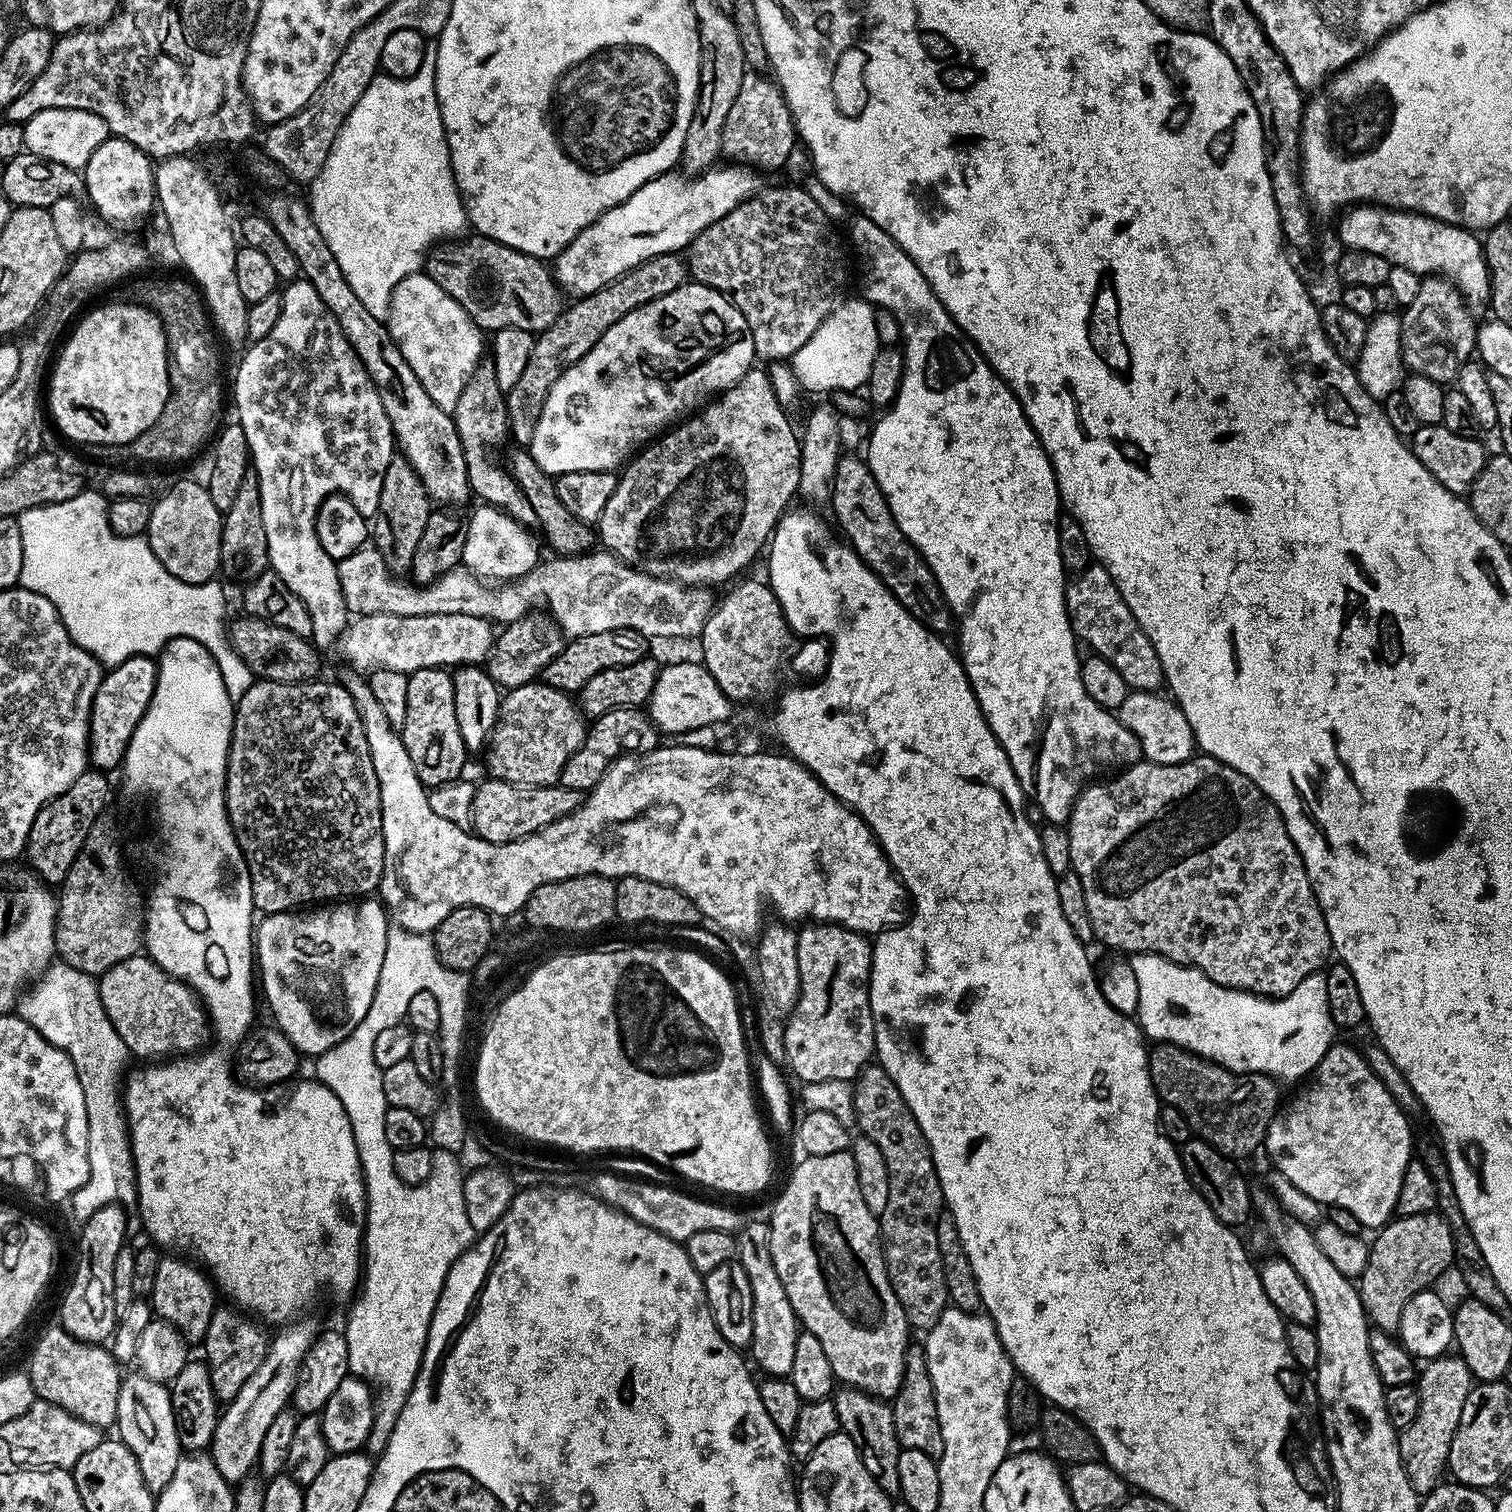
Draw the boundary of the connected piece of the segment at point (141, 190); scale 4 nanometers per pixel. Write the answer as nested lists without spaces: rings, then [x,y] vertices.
[[[109,135],[82,170],[87,196],[92,198],[97,210],[112,224],[140,224],[157,207],[156,174],[154,161],[134,142],[126,142],[121,136]]]

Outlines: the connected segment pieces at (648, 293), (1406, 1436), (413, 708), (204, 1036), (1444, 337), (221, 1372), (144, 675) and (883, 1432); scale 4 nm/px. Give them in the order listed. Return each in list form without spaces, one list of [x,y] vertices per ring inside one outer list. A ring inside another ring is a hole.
[[[675,252],[658,254],[590,295],[573,299],[560,313],[560,317],[533,339],[526,370],[522,370],[518,386],[506,394],[511,439],[516,439],[515,443],[520,446],[531,445],[534,426],[538,426],[538,418],[542,418],[542,406],[546,406],[550,386],[562,378],[565,370],[577,364],[600,341],[602,334],[606,334],[606,330],[617,327],[626,314],[646,306],[646,302],[654,302],[678,290],[689,280],[690,273],[683,255]]]
[[[1445,1354],[1427,1361],[1418,1376],[1420,1409],[1409,1428],[1399,1433],[1400,1457],[1406,1470],[1406,1478],[1417,1494],[1434,1491],[1446,1476],[1450,1442],[1458,1430],[1462,1408],[1472,1393],[1474,1377],[1459,1354]]]
[[[427,668],[408,676],[406,722],[402,729],[404,745],[414,762],[414,770],[424,787],[431,790],[461,779],[466,749],[458,718],[454,714],[454,682],[448,668]]]
[[[146,954],[124,959],[104,972],[97,984],[103,1009],[133,1057],[160,1060],[178,1053],[192,1054],[207,1045],[211,1027],[199,997],[190,986],[166,975]]]
[[[1426,276],[1418,286],[1418,295],[1403,309],[1402,336],[1404,366],[1409,373],[1448,386],[1455,381],[1462,366],[1476,352],[1477,321],[1472,321],[1473,309],[1465,302],[1460,289],[1447,276]]]
[[[217,1307],[210,1318],[210,1326],[206,1326],[206,1334],[202,1341],[202,1349],[204,1348],[202,1356],[210,1370],[210,1386],[214,1390],[217,1401],[220,1402],[234,1399],[238,1390],[246,1386],[246,1378],[250,1378],[250,1374],[254,1374],[254,1370],[262,1366],[270,1343],[269,1333],[264,1333],[259,1328],[261,1325],[251,1315],[235,1307],[227,1307]]]
[[[150,656],[126,658],[117,668],[109,668],[101,675],[100,685],[92,699],[92,713],[88,723],[88,758],[93,769],[105,774],[124,763],[126,746],[142,722],[142,714],[150,706],[156,685],[156,660]]]
[[[840,1386],[835,1389],[832,1405],[834,1410],[838,1410],[840,1431],[845,1432],[856,1443],[862,1462],[866,1470],[870,1470],[874,1482],[878,1482],[878,1486],[889,1498],[899,1497],[898,1458],[902,1449],[894,1430],[891,1403],[878,1396],[869,1396],[860,1388]]]

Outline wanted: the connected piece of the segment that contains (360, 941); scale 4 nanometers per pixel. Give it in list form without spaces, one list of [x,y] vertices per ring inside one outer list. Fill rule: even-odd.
[[[356,898],[351,902],[332,902],[327,906],[316,906],[311,910],[293,910],[290,912],[270,912],[263,917],[264,920],[255,925],[254,928],[254,958],[258,963],[258,982],[264,986],[262,996],[268,999],[268,1008],[272,1011],[275,1027],[281,1028],[290,1038],[297,1052],[305,1057],[315,1058],[321,1056],[326,1050],[338,1046],[342,1038],[366,1018],[366,1010],[370,1010],[370,1002],[374,1002],[374,990],[378,986],[378,974],[382,974],[382,958],[386,958],[386,942],[388,941],[388,929],[390,917],[381,901],[376,898]]]

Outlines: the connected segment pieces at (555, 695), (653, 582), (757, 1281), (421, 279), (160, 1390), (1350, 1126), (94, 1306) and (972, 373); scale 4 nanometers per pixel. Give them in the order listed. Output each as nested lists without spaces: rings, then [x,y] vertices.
[[[543,682],[507,689],[500,697],[496,725],[486,745],[487,775],[493,780],[505,780],[508,784],[521,784],[523,788],[545,788],[551,784],[559,784],[566,762],[576,753],[588,730],[589,725],[586,723],[584,713],[574,703],[569,693]]]
[[[365,546],[355,551],[354,554],[348,555],[346,558],[337,561],[336,569],[338,570],[339,586],[342,588],[343,601],[346,602],[347,610],[351,615],[355,617],[361,616],[373,616],[374,614],[398,614],[402,617],[422,617],[430,614],[467,614],[470,617],[482,617],[485,620],[501,625],[507,626],[514,621],[521,620],[524,616],[529,615],[533,610],[539,609],[538,606],[546,606],[547,613],[556,621],[557,627],[560,631],[569,639],[576,639],[578,637],[586,637],[589,634],[602,634],[605,630],[618,630],[618,629],[632,629],[638,630],[640,634],[647,637],[649,640],[655,640],[655,638],[692,638],[697,639],[702,630],[704,629],[705,622],[708,620],[709,614],[712,609],[715,608],[716,598],[712,596],[713,592],[709,587],[697,586],[697,585],[683,585],[674,580],[666,580],[656,576],[646,575],[644,572],[639,572],[634,568],[621,562],[612,552],[603,550],[600,548],[593,549],[588,553],[579,553],[574,556],[550,556],[550,559],[541,559],[539,563],[534,566],[533,570],[528,571],[524,576],[521,576],[515,581],[505,581],[500,585],[492,585],[484,583],[479,577],[473,575],[471,571],[463,564],[458,567],[452,567],[446,574],[439,576],[434,582],[430,584],[417,585],[410,580],[396,577],[389,573],[386,569],[385,562],[380,553],[372,546]]]
[[[763,1219],[752,1220],[743,1225],[735,1233],[735,1259],[746,1270],[746,1278],[750,1278],[750,1294],[754,1298],[754,1334],[750,1355],[756,1359],[755,1367],[764,1371],[765,1377],[788,1377],[790,1365],[794,1363],[794,1345],[798,1343],[798,1334],[802,1331],[800,1322],[794,1314],[794,1306],[790,1306],[790,1298],[786,1298],[786,1289],[782,1286],[782,1278],[778,1278],[778,1270],[774,1270],[774,1257],[770,1255],[770,1230]]]
[[[417,274],[398,282],[386,323],[398,350],[402,350],[402,358],[406,358],[410,370],[418,374],[418,382],[422,382],[426,394],[434,398],[434,406],[442,406],[449,414],[455,413],[462,390],[466,390],[470,376],[486,352],[485,337],[470,314],[466,314],[438,282],[426,274]]]
[[[132,1370],[129,1376],[127,1373],[121,1379],[118,1390],[118,1414],[114,1428],[120,1431],[117,1432],[119,1440],[128,1447],[130,1454],[134,1454],[138,1470],[142,1470],[142,1482],[146,1482],[153,1494],[166,1490],[166,1482],[170,1482],[170,1474],[174,1474],[182,1455],[169,1385],[139,1370]]]
[[[1333,1043],[1332,1047],[1326,1050],[1322,1062],[1318,1062],[1316,1071],[1311,1073],[1310,1079],[1304,1086],[1305,1088],[1300,1092],[1300,1097],[1289,1108],[1287,1106],[1281,1107],[1270,1122],[1268,1136],[1264,1139],[1262,1145],[1263,1151],[1265,1153],[1268,1151],[1268,1156],[1272,1160],[1284,1160],[1285,1165],[1283,1164],[1283,1167],[1290,1170],[1294,1186],[1298,1186],[1298,1190],[1302,1190],[1302,1194],[1310,1194],[1310,1198],[1314,1198],[1322,1206],[1333,1204],[1334,1207],[1340,1208],[1336,1210],[1356,1218],[1365,1229],[1379,1230],[1383,1228],[1389,1220],[1393,1219],[1396,1203],[1406,1178],[1406,1170],[1414,1160],[1414,1156],[1412,1156],[1412,1128],[1408,1125],[1409,1117],[1404,1109],[1396,1103],[1396,1099],[1386,1090],[1383,1082],[1372,1073],[1372,1067],[1368,1065],[1365,1053],[1363,1051],[1359,1052],[1356,1048],[1351,1048],[1348,1044]]]
[[[116,1204],[102,1206],[102,1210],[94,1210],[90,1218],[83,1221],[80,1227],[80,1257],[76,1260],[76,1273],[72,1276],[72,1285],[60,1304],[59,1327],[64,1328],[74,1338],[87,1344],[104,1344],[111,1341],[112,1332],[118,1319],[114,1310],[114,1261],[118,1259],[118,1250],[126,1247],[124,1236],[129,1235],[126,1226],[126,1214]]]
[[[856,214],[853,218],[852,225],[848,228],[848,236],[852,239],[852,248],[856,251],[857,262],[860,263],[859,295],[876,308],[885,308],[893,312],[902,325],[904,377],[900,379],[900,389],[894,402],[879,413],[880,421],[876,425],[875,423],[871,425],[870,435],[866,440],[868,468],[874,474],[890,506],[890,514],[894,514],[894,522],[898,522],[898,530],[902,530],[902,534],[906,534],[908,541],[922,554],[922,558],[934,574],[940,593],[944,595],[944,602],[952,614],[955,631],[957,633],[960,631],[960,648],[958,647],[960,663],[964,666],[964,672],[978,698],[982,714],[988,720],[990,730],[998,738],[1014,770],[1016,783],[1029,801],[1038,804],[1047,823],[1067,825],[1080,791],[1101,774],[1112,774],[1117,770],[1128,768],[1131,764],[1141,763],[1142,746],[1138,738],[1134,738],[1134,734],[1130,734],[1130,730],[1122,726],[1119,715],[1098,706],[1098,702],[1094,702],[1094,698],[1086,694],[1086,686],[1082,686],[1081,657],[1076,656],[1078,641],[1068,621],[1064,601],[1066,573],[1062,554],[1058,550],[1058,522],[1062,515],[1062,501],[1052,464],[1048,461],[1046,450],[1040,445],[1036,431],[1030,426],[1011,386],[991,368],[975,344],[952,321],[952,315],[942,306],[942,302],[926,282],[922,270],[918,270],[918,266],[908,257],[906,250],[902,250],[902,246],[898,246],[898,242],[894,242],[894,238],[890,238],[890,234],[882,230],[882,226],[878,226],[870,217],[863,214]]]

